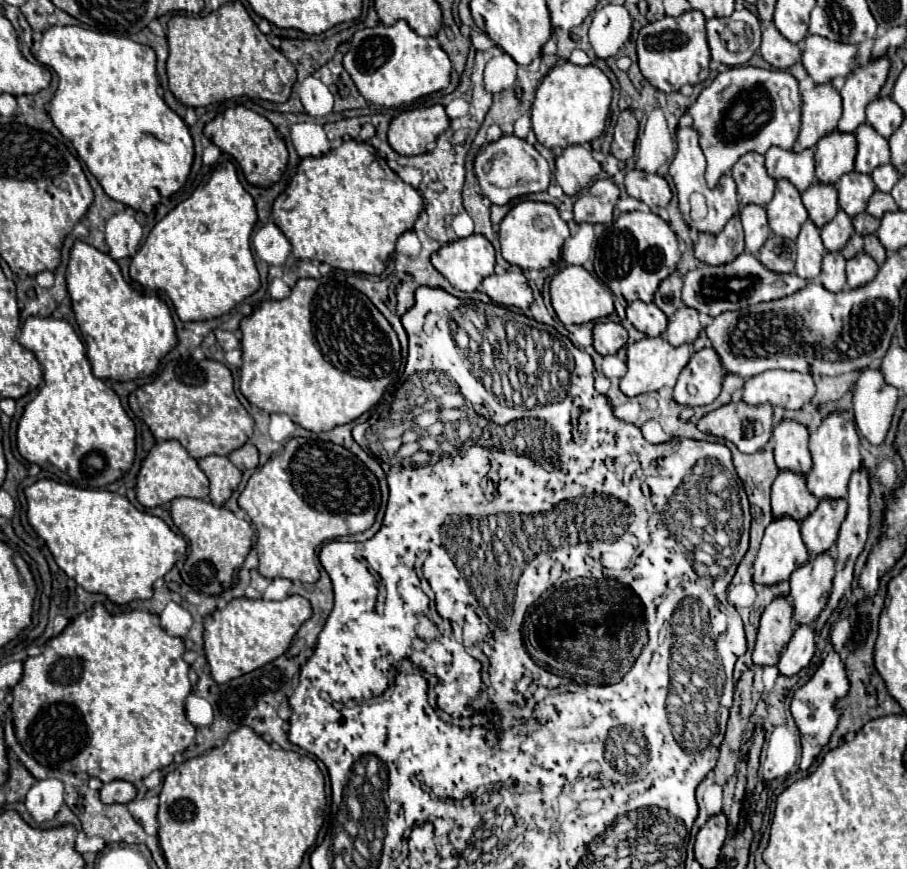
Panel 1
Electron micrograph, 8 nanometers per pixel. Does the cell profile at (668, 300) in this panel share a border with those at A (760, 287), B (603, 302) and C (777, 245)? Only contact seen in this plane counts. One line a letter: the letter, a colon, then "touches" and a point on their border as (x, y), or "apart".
A: touches (681, 291)
B: apart
C: apart

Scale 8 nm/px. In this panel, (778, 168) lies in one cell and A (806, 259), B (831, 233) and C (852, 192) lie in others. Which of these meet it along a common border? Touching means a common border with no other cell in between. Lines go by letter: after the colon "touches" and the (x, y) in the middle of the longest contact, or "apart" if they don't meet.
A: apart
B: apart
C: apart

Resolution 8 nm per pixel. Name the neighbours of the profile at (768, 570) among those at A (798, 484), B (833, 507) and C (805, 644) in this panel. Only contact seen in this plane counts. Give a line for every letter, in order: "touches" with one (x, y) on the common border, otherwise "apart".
A: touches (787, 514)
B: touches (802, 538)
C: apart

